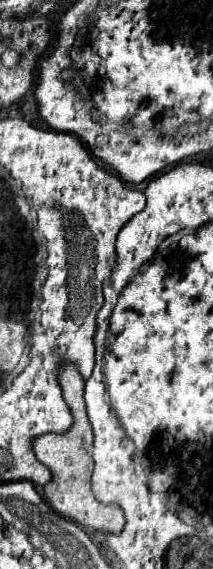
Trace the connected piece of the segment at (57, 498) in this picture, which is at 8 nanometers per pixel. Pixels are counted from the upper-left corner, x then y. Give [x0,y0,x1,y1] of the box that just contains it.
[35,365,123,533]

